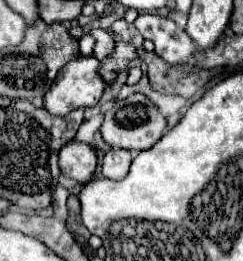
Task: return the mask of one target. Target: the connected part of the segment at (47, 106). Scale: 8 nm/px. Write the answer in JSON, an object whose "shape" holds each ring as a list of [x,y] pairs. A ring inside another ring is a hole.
{"shape":[[[96,58],[72,60],[64,64],[64,70],[56,76],[56,82],[44,96],[44,110],[52,116],[66,116],[76,108],[94,106],[104,90],[104,82],[98,76],[100,62]]]}

